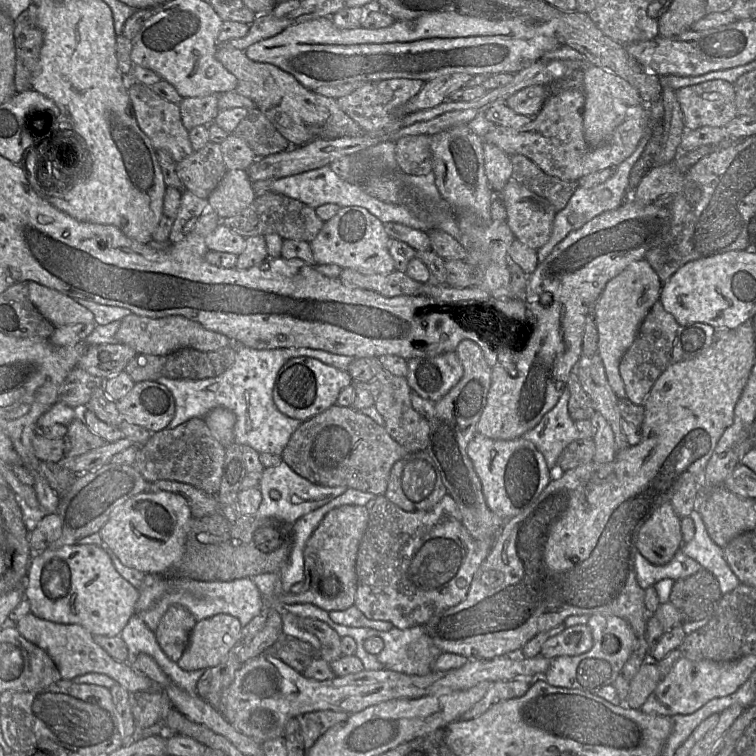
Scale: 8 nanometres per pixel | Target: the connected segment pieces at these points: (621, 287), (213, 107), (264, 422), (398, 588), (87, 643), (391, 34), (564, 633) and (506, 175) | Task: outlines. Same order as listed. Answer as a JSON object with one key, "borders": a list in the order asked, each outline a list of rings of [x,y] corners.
{"borders":[[[[644,258],[628,265],[611,279],[595,302],[594,317],[598,330],[598,355],[601,357],[609,385],[618,399],[627,398],[619,365],[626,351],[636,339],[640,326],[659,300],[663,283]]],[[[219,95],[183,98],[179,105],[180,115],[182,123],[188,131],[197,126],[208,126],[214,123],[219,112]]],[[[239,346],[236,348],[233,364],[216,377],[202,380],[173,380],[160,377],[156,380],[168,389],[175,401],[175,414],[166,429],[173,429],[192,418],[204,418],[213,408],[223,407],[232,411],[236,417],[234,443],[249,446],[259,454],[281,455],[302,422],[282,414],[273,402],[272,392],[279,370],[288,360],[297,357],[315,358],[342,371],[347,371],[354,360],[350,356],[310,348],[257,350]]],[[[448,494],[432,510],[416,512],[404,511],[384,495],[377,495],[368,511],[368,526],[356,558],[354,601],[354,606],[367,618],[388,621],[396,628],[406,629],[425,625],[435,615],[465,599],[473,577],[490,553],[496,536],[486,539],[472,537],[462,523],[457,504]]],[[[30,612],[16,622],[16,629],[26,640],[44,650],[53,659],[64,680],[72,680],[88,673],[100,673],[114,679],[129,693],[158,689],[153,680],[132,664],[120,662],[111,657],[95,642],[93,635],[80,625],[51,622],[38,618]]],[[[442,12],[424,15],[414,20],[396,20],[390,26],[379,29],[368,29],[364,27],[353,29],[341,29],[336,27],[329,17],[320,17],[317,19],[289,26],[273,37],[261,40],[250,45],[244,52],[246,56],[252,61],[270,63],[277,66],[278,68],[294,76],[303,87],[313,91],[320,86],[332,86],[355,81],[369,82],[394,78],[428,81],[440,76],[456,73],[470,74],[472,76],[479,74],[514,74],[522,68],[540,60],[545,53],[555,50],[560,46],[561,43],[556,38],[554,28],[551,23],[535,24],[520,17],[508,20],[487,20],[484,18],[462,15],[455,12]]],[[[578,624],[562,629],[542,646],[541,654],[550,659],[566,655],[576,656],[588,652],[593,646],[592,630],[588,624]]],[[[483,142],[485,175],[491,190],[499,193],[511,179],[510,156],[497,146]]]]}

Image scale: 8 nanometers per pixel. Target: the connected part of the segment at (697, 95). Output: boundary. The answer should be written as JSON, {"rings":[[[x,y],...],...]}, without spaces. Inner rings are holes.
{"rings":[[[704,81],[676,90],[687,130],[704,126],[724,127],[737,117],[733,83]]]}

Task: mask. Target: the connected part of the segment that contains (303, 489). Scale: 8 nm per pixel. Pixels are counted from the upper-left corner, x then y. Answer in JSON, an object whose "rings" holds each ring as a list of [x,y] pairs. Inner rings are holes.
{"rings":[[[284,462],[274,467],[264,468],[260,476],[258,488],[262,494],[262,501],[253,517],[255,519],[278,518],[291,524],[294,524],[307,513],[327,504],[348,489],[347,487],[324,487],[313,484],[296,474]],[[271,490],[279,492],[280,498],[278,500],[270,498],[269,492]]]}

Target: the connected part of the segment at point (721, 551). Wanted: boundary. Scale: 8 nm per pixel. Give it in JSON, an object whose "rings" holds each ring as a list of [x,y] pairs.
{"rings":[[[694,510],[690,517],[696,525],[695,537],[683,545],[682,551],[701,563],[703,569],[715,574],[724,594],[732,592],[742,582],[730,567],[726,548],[716,543],[709,534],[703,514]]]}

